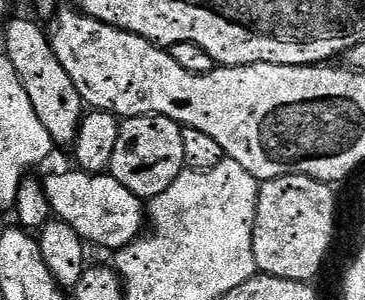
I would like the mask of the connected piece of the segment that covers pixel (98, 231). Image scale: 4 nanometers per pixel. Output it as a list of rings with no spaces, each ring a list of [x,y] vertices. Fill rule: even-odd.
[[[73,171],[45,177],[50,211],[57,219],[68,222],[68,226],[72,226],[72,230],[76,230],[76,234],[80,234],[91,245],[99,244],[111,250],[128,246],[143,235],[148,212],[142,199],[132,194],[128,186],[120,186],[120,182],[116,182],[116,178],[109,174]]]

